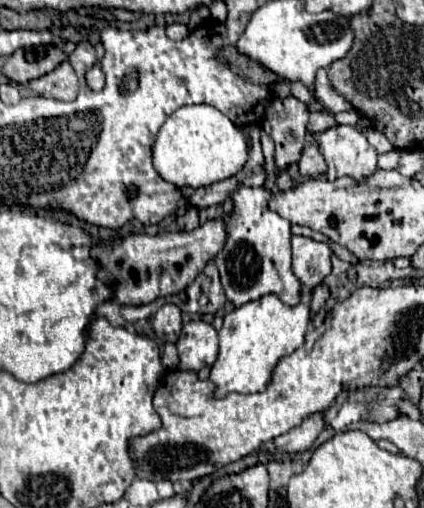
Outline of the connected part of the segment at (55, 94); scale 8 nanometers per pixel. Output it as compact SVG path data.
M64 61L52 73L32 79L30 87L42 97L52 97L52 99L60 99L60 101L74 101L78 95L78 77L76 77L72 65L68 61Z

